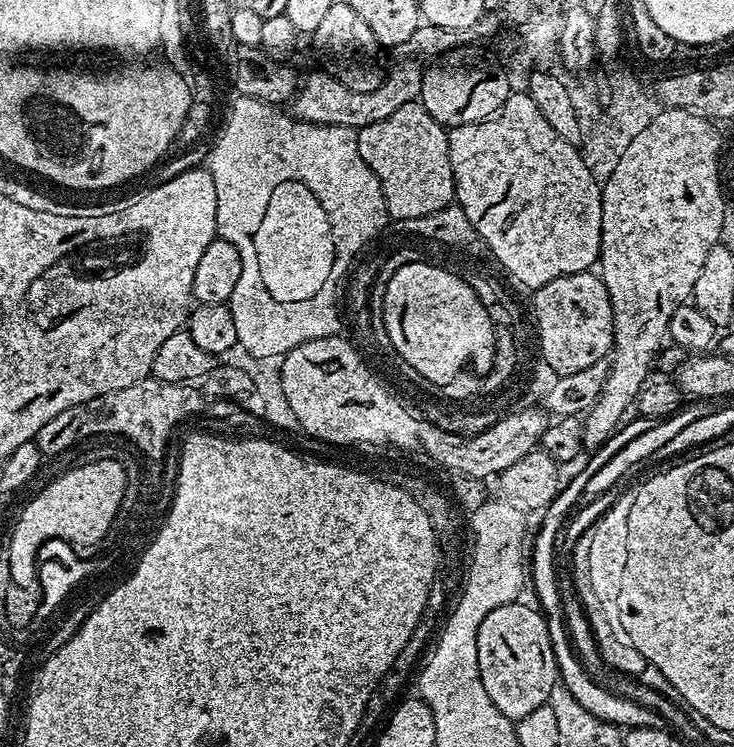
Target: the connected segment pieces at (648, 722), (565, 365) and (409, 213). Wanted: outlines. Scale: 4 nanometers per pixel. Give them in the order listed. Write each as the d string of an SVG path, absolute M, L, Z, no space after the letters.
M544 532L544 536L534 536L530 544L530 588L536 591L535 603L544 613L544 620L548 623L550 642L556 659L558 680L566 690L574 696L575 701L588 710L593 718L600 719L604 723L610 723L616 728L627 730L630 728L649 728L650 730L662 730L666 723L654 710L646 710L646 706L638 706L638 702L630 702L621 696L610 694L610 690L602 690L590 678L590 674L582 666L575 648L572 646L568 635L568 626L564 622L564 607L560 601L560 591L556 581L556 563L554 562L554 537L552 532Z
M595 271L554 278L535 289L536 328L540 331L540 356L561 376L586 370L612 350L612 303L604 281Z
M411 100L394 110L390 118L357 131L358 154L374 170L393 221L422 218L442 210L456 198L456 183L450 166L448 133L419 102Z

